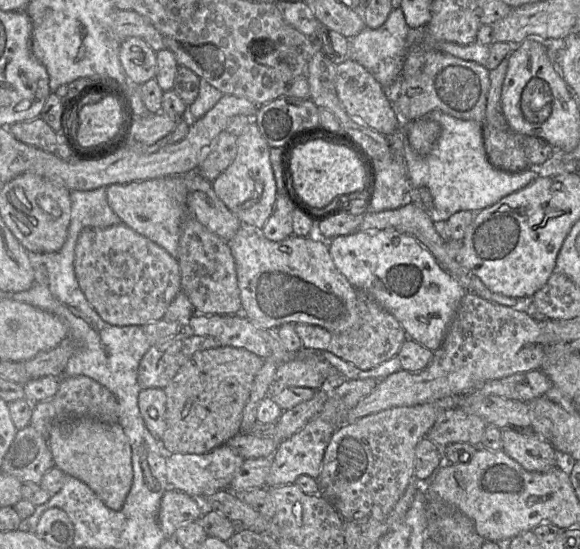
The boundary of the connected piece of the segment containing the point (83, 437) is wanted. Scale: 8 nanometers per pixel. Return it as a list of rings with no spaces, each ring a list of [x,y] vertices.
[[[88,417],[60,420],[53,425],[48,443],[56,467],[87,484],[108,508],[122,509],[132,486],[133,467],[130,442],[120,424]]]

